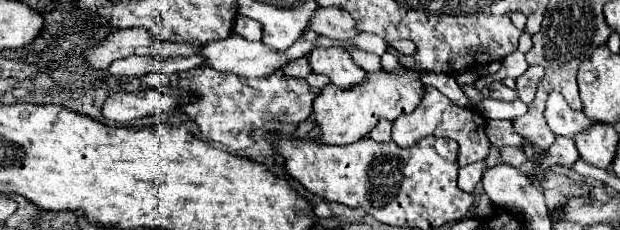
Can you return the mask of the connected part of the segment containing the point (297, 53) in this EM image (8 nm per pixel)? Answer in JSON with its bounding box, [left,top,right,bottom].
[202,33,314,79]

